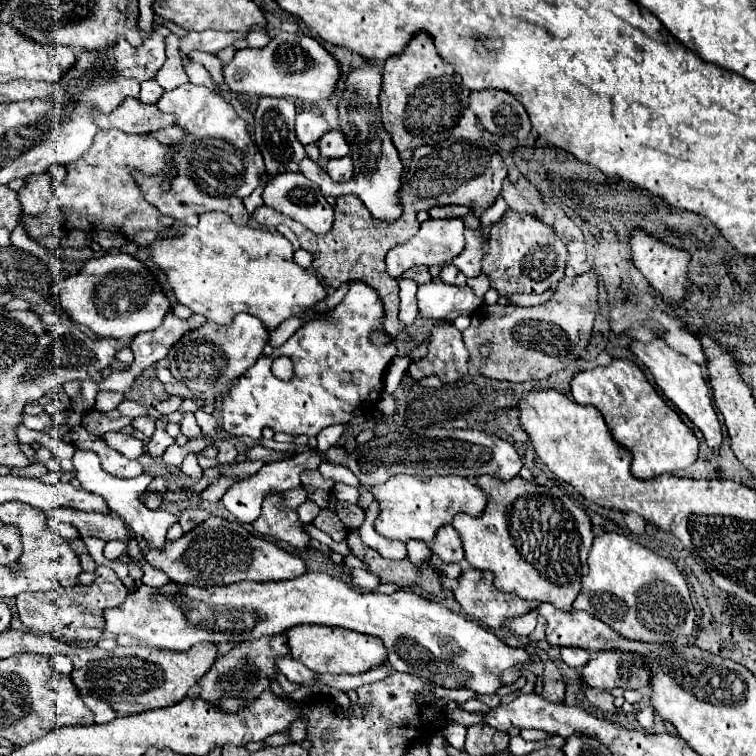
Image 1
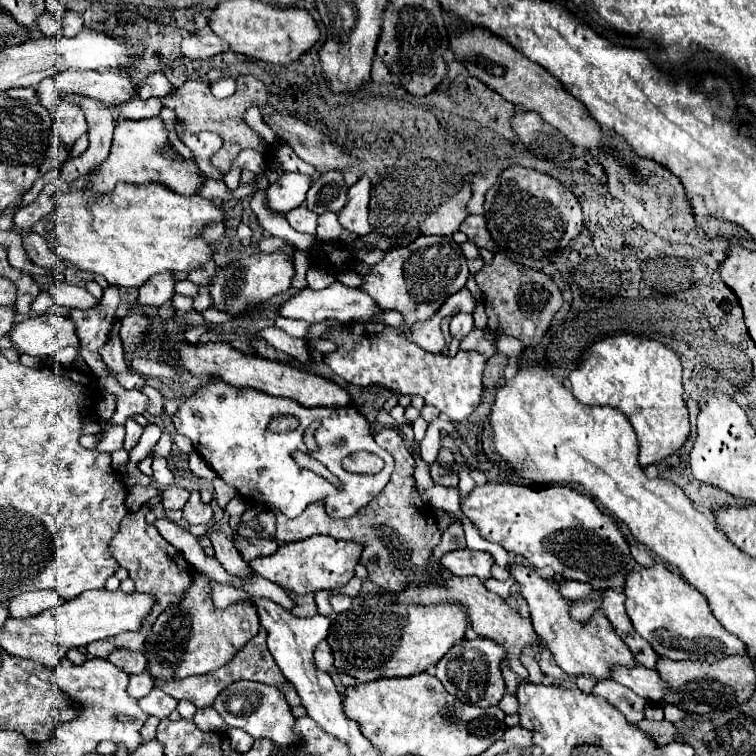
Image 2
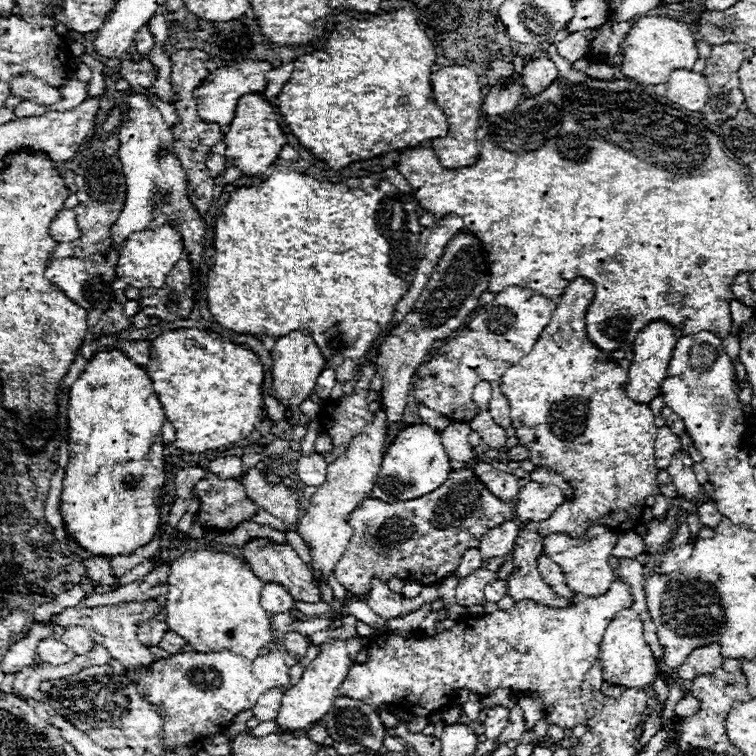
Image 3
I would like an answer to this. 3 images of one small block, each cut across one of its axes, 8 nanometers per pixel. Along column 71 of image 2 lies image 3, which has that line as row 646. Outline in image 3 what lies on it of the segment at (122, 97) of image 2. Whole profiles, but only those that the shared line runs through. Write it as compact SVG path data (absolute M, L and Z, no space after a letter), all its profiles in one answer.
M66 626L60 640L64 644L70 644L76 654L86 654L94 646L94 640L88 636L88 630L82 626Z

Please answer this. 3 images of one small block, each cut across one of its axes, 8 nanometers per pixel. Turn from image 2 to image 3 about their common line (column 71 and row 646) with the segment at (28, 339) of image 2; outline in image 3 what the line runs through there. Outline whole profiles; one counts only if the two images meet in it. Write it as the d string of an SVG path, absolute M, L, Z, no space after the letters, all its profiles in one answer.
M328 640L328 642L320 644L320 654L304 670L300 682L284 692L282 706L280 706L278 716L276 716L278 726L282 730L292 730L292 732L300 730L300 732L304 732L312 724L316 724L326 712L330 712L330 708L332 708L332 704L338 696L338 686L346 678L350 666L352 666L352 660L348 656L344 640Z

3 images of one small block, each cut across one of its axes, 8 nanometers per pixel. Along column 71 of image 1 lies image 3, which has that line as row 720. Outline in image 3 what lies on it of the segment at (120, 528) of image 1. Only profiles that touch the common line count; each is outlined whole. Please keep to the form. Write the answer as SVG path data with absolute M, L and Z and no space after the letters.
M518 706L510 708L510 718L508 718L508 726L502 730L502 734L498 736L500 744L502 742L510 742L510 740L518 740L522 734L526 732L526 726L524 726L524 714Z

